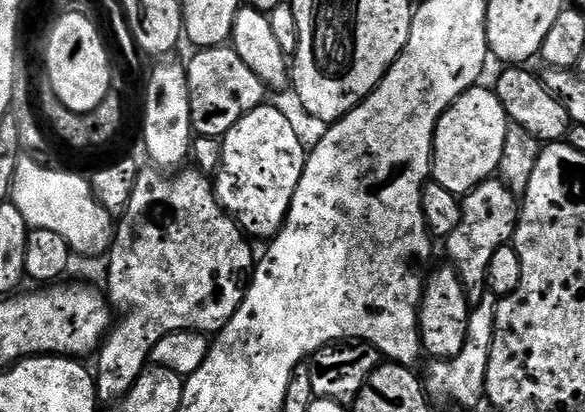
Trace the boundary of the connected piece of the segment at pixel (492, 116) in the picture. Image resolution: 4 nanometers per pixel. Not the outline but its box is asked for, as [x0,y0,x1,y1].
[431,87,508,195]

